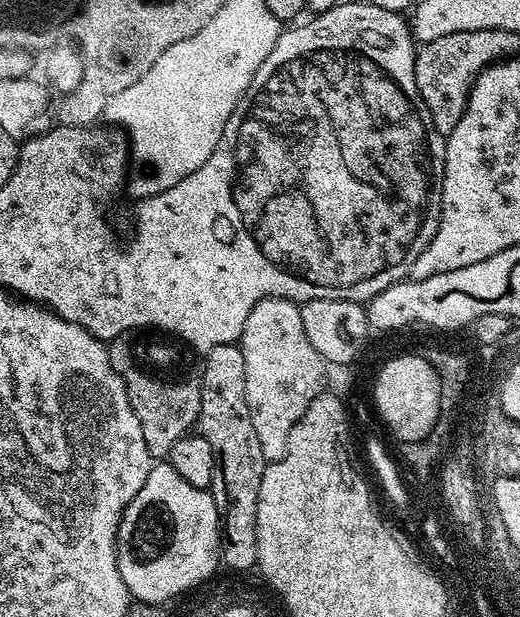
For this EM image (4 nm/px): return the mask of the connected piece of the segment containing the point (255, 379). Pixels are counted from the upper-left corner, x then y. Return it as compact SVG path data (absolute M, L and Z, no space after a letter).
M277 296L258 302L258 306L250 310L250 318L246 318L244 333L238 341L245 358L250 422L268 462L285 459L284 448L290 430L325 387L326 363L306 336L300 307L297 301L279 300Z

